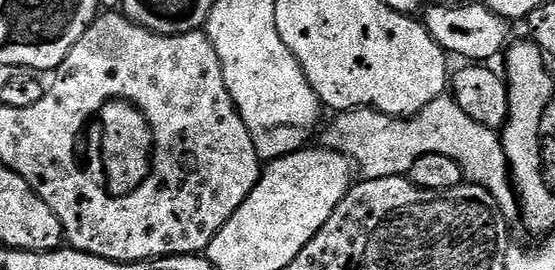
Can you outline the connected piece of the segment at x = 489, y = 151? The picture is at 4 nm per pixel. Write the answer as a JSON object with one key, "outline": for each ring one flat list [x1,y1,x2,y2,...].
{"outline":[[441,97,430,101,426,109,408,119,396,119,371,107,341,111,335,118,328,127,327,146,351,159,364,179,407,176,410,165,414,165,418,157,426,157,426,153,442,153,442,157,458,161,465,180,471,186,486,189,486,193,494,197,505,219,515,221,521,218,520,201,512,185,512,174,499,134,493,128,474,121,474,117,462,113,455,99]]}

